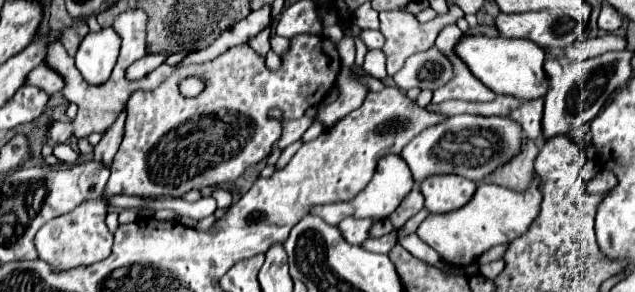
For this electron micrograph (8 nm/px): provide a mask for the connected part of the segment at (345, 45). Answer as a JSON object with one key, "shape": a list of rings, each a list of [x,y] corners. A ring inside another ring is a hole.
{"shape":[[[341,39],[337,49],[339,49],[341,63],[345,67],[353,67],[353,61],[355,61],[355,41],[353,39]]]}

